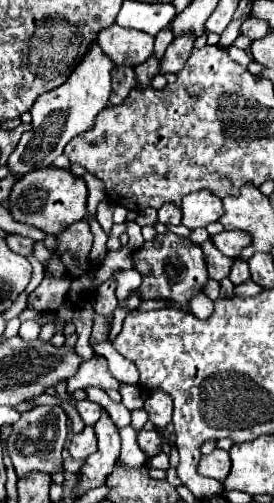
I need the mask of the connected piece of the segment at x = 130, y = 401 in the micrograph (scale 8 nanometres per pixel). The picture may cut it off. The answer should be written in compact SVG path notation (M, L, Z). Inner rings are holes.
M121 385L119 393L121 393L121 397L123 397L123 405L125 405L129 411L141 409L143 403L145 403L145 399L147 399L145 391L143 391L141 387L137 387L137 385Z

